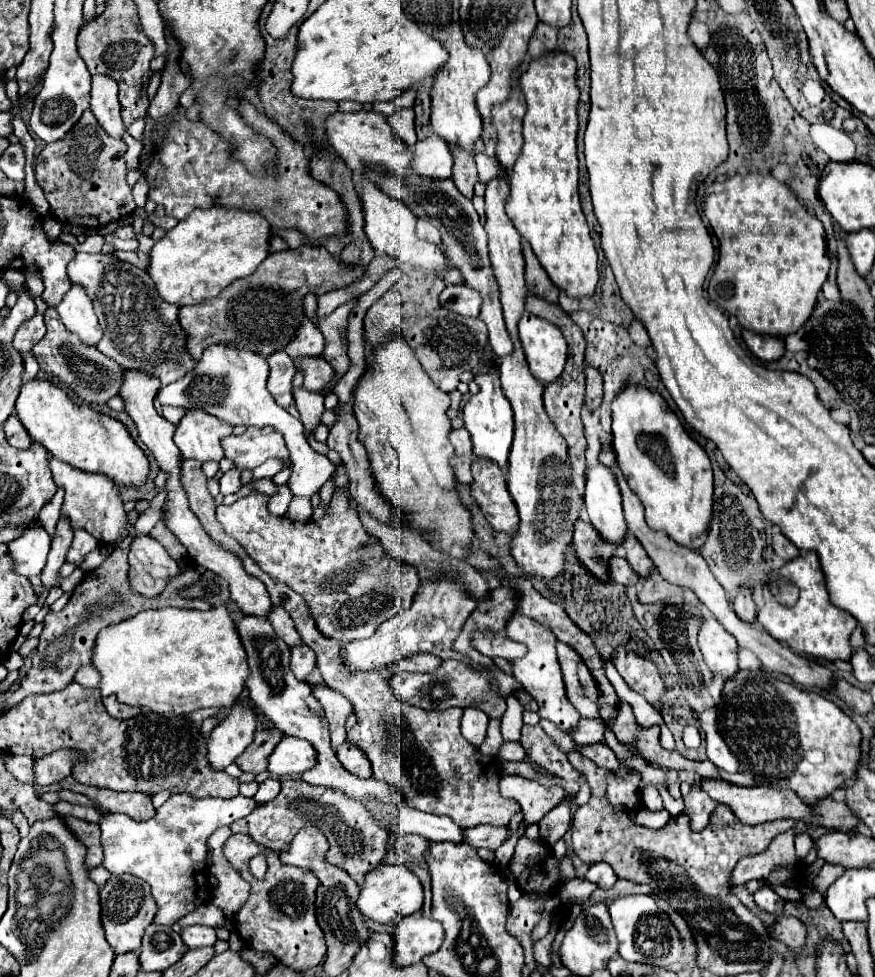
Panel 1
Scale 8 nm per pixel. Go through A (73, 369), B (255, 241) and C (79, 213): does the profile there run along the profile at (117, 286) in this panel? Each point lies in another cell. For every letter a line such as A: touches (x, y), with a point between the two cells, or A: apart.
A: touches (109, 356)
B: touches (157, 291)
C: apart

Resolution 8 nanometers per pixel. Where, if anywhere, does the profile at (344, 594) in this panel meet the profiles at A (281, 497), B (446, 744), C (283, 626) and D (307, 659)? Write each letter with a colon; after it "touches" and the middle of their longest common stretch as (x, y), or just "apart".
A: touches (270, 512)
B: touches (273, 577)
C: apart
D: apart

